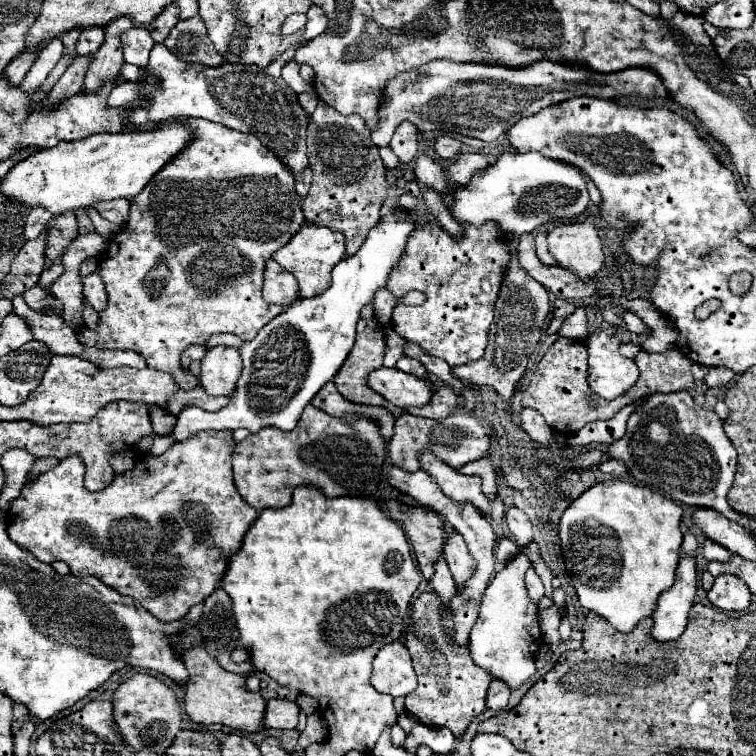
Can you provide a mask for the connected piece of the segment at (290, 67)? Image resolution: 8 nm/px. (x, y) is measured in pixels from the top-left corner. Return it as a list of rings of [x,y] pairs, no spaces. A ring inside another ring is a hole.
[[[290,62],[290,64],[286,64],[284,68],[282,68],[282,78],[296,90],[296,88],[304,88],[306,86],[306,90],[310,88],[302,78],[300,78],[300,74],[298,74],[298,64],[296,62]]]

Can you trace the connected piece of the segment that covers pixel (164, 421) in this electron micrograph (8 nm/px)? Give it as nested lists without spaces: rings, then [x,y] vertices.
[[[160,406],[150,408],[150,420],[152,420],[154,434],[158,434],[158,436],[170,434],[174,430],[174,424],[176,424],[176,416],[172,416],[170,412],[166,412]]]

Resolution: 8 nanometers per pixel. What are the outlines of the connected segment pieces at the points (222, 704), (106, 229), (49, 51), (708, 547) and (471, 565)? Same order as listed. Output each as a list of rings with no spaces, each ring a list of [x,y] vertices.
[[[202,646],[190,648],[182,654],[182,662],[190,672],[188,682],[182,686],[186,694],[186,714],[196,724],[222,724],[240,732],[264,732],[264,712],[266,712],[266,700],[260,692],[248,692],[244,688],[244,676],[226,672],[216,658],[212,658]]]
[[[88,208],[88,216],[92,218],[96,232],[102,234],[104,238],[110,238],[112,234],[118,234],[118,232],[120,232],[120,226],[118,226],[118,224],[112,224],[112,222],[104,220],[104,218],[94,210],[94,208]]]
[[[52,40],[52,44],[48,44],[48,48],[44,46],[44,50],[38,54],[36,62],[32,64],[28,74],[20,82],[20,90],[24,90],[24,94],[34,92],[46,80],[46,76],[56,66],[60,56],[62,56],[62,42],[60,40]]]
[[[706,540],[704,546],[702,546],[702,550],[704,550],[704,558],[706,558],[708,562],[712,562],[712,560],[716,560],[716,562],[726,562],[726,560],[730,560],[730,556],[732,556],[728,550],[724,550],[722,546],[718,546],[718,544],[712,542],[712,540]]]
[[[458,532],[448,534],[446,546],[444,546],[444,560],[448,562],[456,588],[460,590],[466,584],[468,576],[472,576],[472,572],[476,570],[476,562],[472,560],[472,556],[466,548],[466,542]]]

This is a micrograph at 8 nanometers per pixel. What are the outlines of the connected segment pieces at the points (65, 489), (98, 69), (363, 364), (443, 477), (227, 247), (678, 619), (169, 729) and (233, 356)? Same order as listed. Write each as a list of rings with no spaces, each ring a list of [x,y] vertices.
[[[204,430],[204,432],[196,432],[188,440],[172,444],[172,448],[166,450],[158,458],[146,456],[146,458],[138,460],[136,468],[132,468],[132,470],[128,470],[124,474],[118,474],[114,478],[114,482],[108,488],[104,488],[102,492],[88,492],[84,488],[84,464],[82,464],[80,456],[66,458],[56,468],[48,470],[46,474],[40,474],[30,484],[26,484],[22,494],[20,494],[20,498],[16,498],[10,504],[10,510],[8,510],[8,536],[20,548],[32,552],[40,562],[50,564],[54,560],[64,560],[70,566],[70,572],[76,578],[80,578],[80,576],[96,576],[106,586],[110,586],[116,592],[120,592],[122,596],[130,596],[136,602],[140,602],[152,616],[156,616],[162,622],[180,620],[180,618],[184,618],[188,614],[188,610],[194,604],[204,602],[214,592],[214,588],[220,584],[220,580],[222,580],[222,576],[226,572],[228,558],[242,546],[244,534],[248,532],[248,528],[252,526],[252,522],[258,516],[258,512],[252,506],[248,506],[244,500],[240,500],[240,494],[238,494],[236,486],[234,486],[234,480],[232,480],[232,452],[234,452],[234,446],[236,446],[236,442],[232,440],[232,432],[230,430]]]
[[[116,18],[114,22],[110,22],[106,26],[106,40],[104,40],[102,48],[94,54],[94,58],[88,66],[82,92],[88,92],[88,94],[98,92],[106,80],[118,78],[118,70],[124,64],[120,34],[130,28],[134,28],[134,24],[128,18]]]
[[[360,318],[358,320],[358,334],[356,334],[356,342],[352,352],[348,354],[348,360],[342,364],[340,372],[334,376],[334,384],[338,388],[338,392],[350,400],[350,402],[360,402],[360,404],[372,404],[372,406],[382,406],[384,398],[380,398],[380,394],[376,394],[374,390],[368,388],[366,384],[366,376],[382,366],[382,358],[384,358],[384,350],[386,350],[386,330],[384,326],[376,320],[376,318]]]
[[[432,452],[420,454],[420,466],[436,478],[436,482],[442,486],[444,494],[450,496],[454,502],[470,502],[482,512],[488,510],[490,500],[482,492],[482,478],[480,476],[466,476],[458,470],[444,464],[440,458],[432,456]]]
[[[180,118],[180,122],[184,122],[192,128],[194,140],[166,168],[162,168],[162,174],[156,174],[152,178],[150,188],[144,188],[144,192],[140,192],[140,196],[132,198],[130,218],[124,226],[126,232],[120,232],[116,238],[110,238],[110,246],[100,260],[100,276],[106,282],[108,306],[104,312],[100,312],[100,320],[98,320],[96,328],[84,328],[76,336],[82,346],[94,346],[100,350],[134,350],[144,356],[148,368],[168,372],[180,384],[182,390],[188,391],[198,386],[196,376],[189,370],[183,370],[180,363],[182,352],[190,344],[204,346],[204,342],[212,334],[218,334],[218,332],[230,332],[230,334],[240,336],[242,340],[252,340],[272,318],[276,318],[280,312],[284,312],[286,306],[274,306],[274,304],[268,304],[262,300],[262,272],[264,272],[264,264],[272,256],[272,252],[282,248],[300,230],[300,226],[304,222],[304,214],[300,210],[300,196],[294,190],[294,174],[288,172],[288,168],[284,168],[280,158],[274,156],[256,136],[240,134],[222,124],[196,120],[196,118],[190,118],[190,120]]]
[[[682,556],[676,570],[676,582],[670,590],[662,592],[656,608],[652,612],[652,630],[650,636],[656,642],[676,640],[688,622],[688,612],[696,596],[696,560]]]
[[[134,674],[128,682],[122,682],[112,698],[114,704],[114,718],[116,724],[126,740],[128,746],[136,750],[152,750],[164,754],[166,748],[172,744],[176,732],[180,732],[182,722],[182,708],[172,692],[162,680],[150,674]]]
[[[216,346],[206,350],[200,368],[200,386],[208,396],[232,396],[242,364],[236,348]]]

